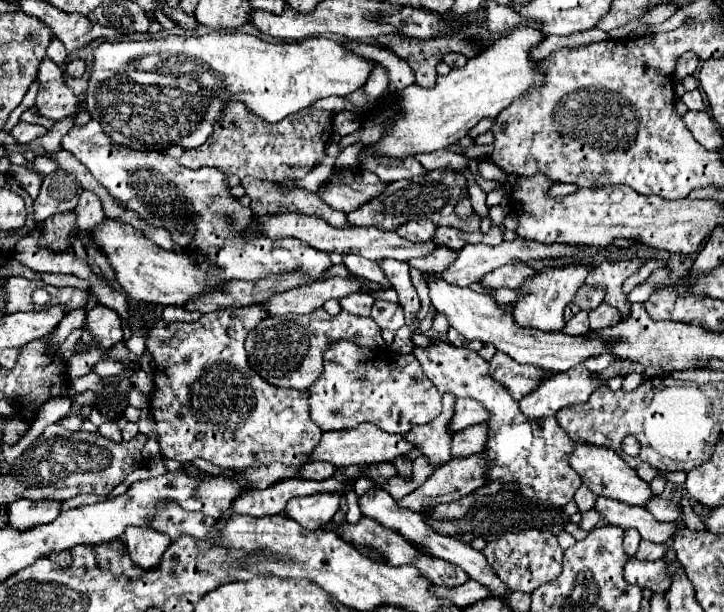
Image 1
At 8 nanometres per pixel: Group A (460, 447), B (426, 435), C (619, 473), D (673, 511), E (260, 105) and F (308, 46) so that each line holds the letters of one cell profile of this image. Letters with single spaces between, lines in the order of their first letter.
A
B
C
D
E F

